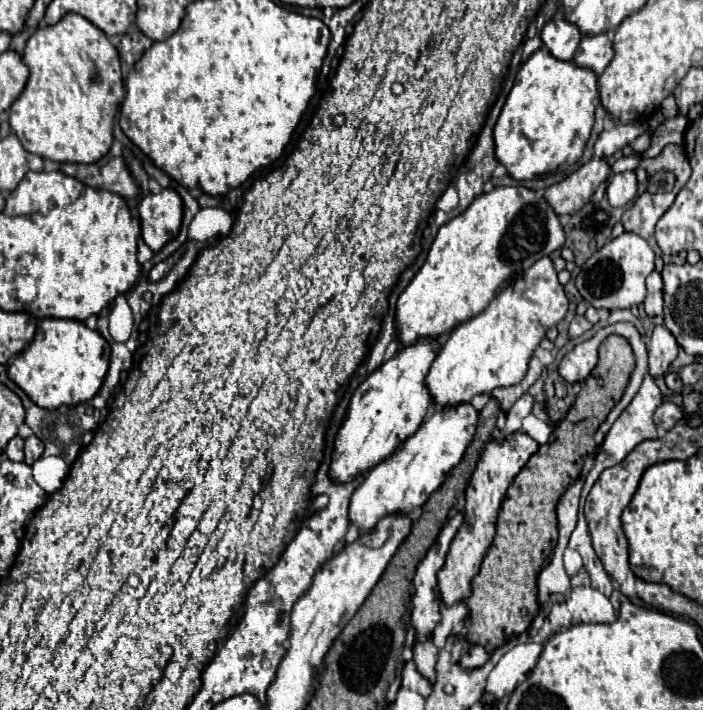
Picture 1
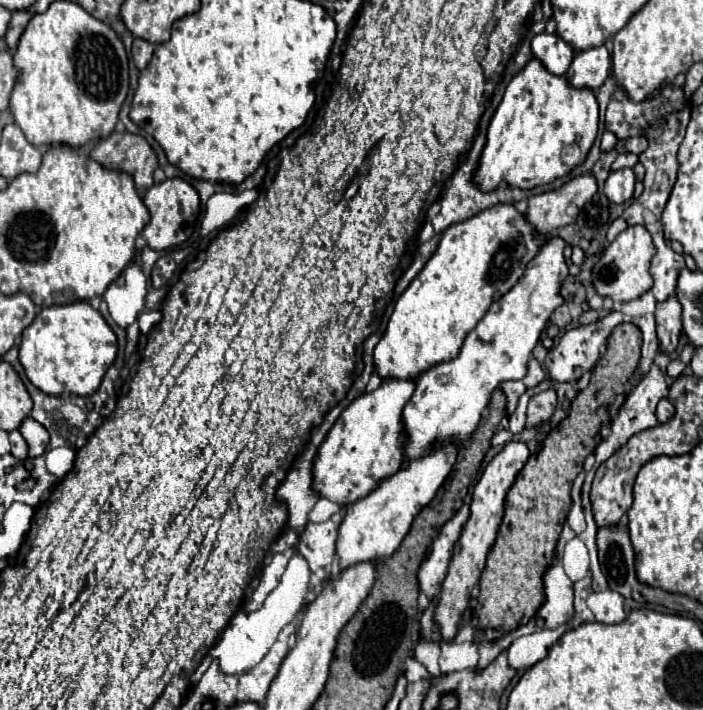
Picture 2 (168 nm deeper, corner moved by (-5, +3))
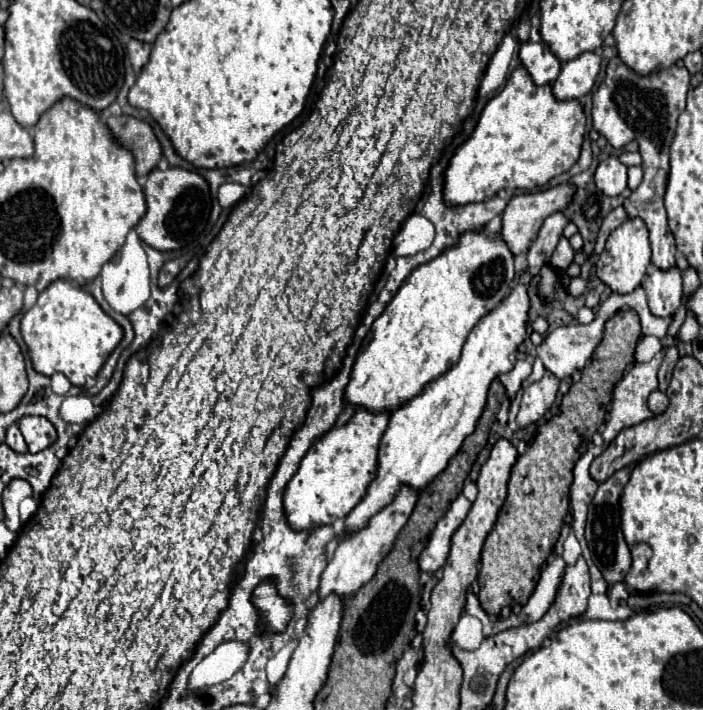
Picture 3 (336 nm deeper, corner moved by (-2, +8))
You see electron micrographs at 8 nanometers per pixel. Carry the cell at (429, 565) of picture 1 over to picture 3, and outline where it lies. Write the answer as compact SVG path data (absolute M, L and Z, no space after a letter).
M460 494L452 502L448 512L438 520L438 524L436 524L436 528L434 528L426 548L424 548L424 552L420 554L420 560L418 560L422 572L434 574L436 570L440 570L446 564L448 552L450 552L450 538L456 532L456 528L464 522L470 506L472 504Z

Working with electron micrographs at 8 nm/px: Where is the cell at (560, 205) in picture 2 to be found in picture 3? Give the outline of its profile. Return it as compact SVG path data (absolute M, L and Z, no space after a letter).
M566 182L566 184L558 184L558 186L542 190L542 192L514 196L508 202L508 206L504 210L504 218L502 218L502 238L510 246L510 250L512 250L514 256L518 256L520 252L526 252L532 246L532 242L538 236L540 224L544 224L544 220L548 216L552 216L552 212L564 212L568 208L574 192L576 192L576 186Z

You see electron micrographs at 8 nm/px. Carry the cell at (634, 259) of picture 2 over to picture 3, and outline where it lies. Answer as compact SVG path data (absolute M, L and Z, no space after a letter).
M630 218L620 224L606 240L606 250L602 252L600 260L596 262L596 276L612 290L620 294L628 294L642 284L646 276L646 268L650 264L650 240L648 230L642 218Z

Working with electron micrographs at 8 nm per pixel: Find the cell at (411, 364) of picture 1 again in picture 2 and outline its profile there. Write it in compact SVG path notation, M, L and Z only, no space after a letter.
M383 381L373 393L357 397L341 413L313 459L311 489L319 497L325 497L341 507L353 505L377 489L383 479L389 479L399 471L403 461L401 413L403 405L411 399L413 389L413 381Z

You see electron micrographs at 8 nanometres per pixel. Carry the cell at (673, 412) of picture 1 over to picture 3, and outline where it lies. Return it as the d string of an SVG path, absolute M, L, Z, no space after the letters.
M660 390L652 392L650 398L648 398L648 408L654 412L654 414L662 414L666 408L668 408L668 396Z

